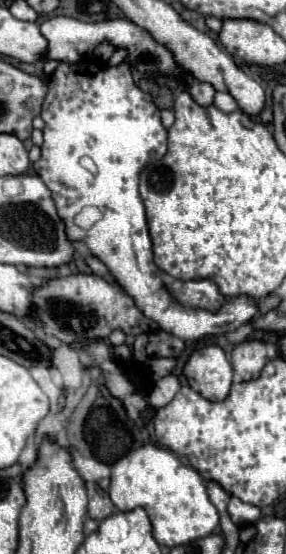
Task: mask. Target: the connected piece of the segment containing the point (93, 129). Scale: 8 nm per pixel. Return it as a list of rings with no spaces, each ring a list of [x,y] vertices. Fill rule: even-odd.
[[[83,59],[78,63],[62,63],[50,77],[48,95],[42,105],[40,117],[44,119],[44,143],[42,143],[42,157],[32,165],[36,175],[46,183],[46,187],[52,191],[52,197],[56,201],[58,215],[66,223],[66,233],[70,241],[84,241],[86,247],[92,251],[94,257],[98,257],[110,273],[116,277],[120,287],[134,297],[134,303],[146,317],[150,317],[154,323],[158,323],[160,329],[184,339],[184,341],[196,341],[204,335],[222,335],[226,331],[238,329],[240,325],[252,323],[260,309],[256,301],[242,295],[234,301],[226,303],[218,313],[208,313],[204,309],[186,309],[184,305],[178,305],[170,293],[166,293],[166,285],[162,279],[160,269],[152,261],[152,241],[148,235],[146,225],[146,213],[144,203],[138,193],[138,179],[142,169],[156,159],[162,159],[166,153],[166,135],[168,131],[160,123],[160,111],[152,103],[152,97],[138,89],[138,85],[132,79],[132,71],[128,63],[116,66],[100,66],[96,70],[96,62]],[[94,205],[98,207],[104,217],[94,223],[88,231],[78,231],[74,225],[76,213],[80,213],[82,207]]]

